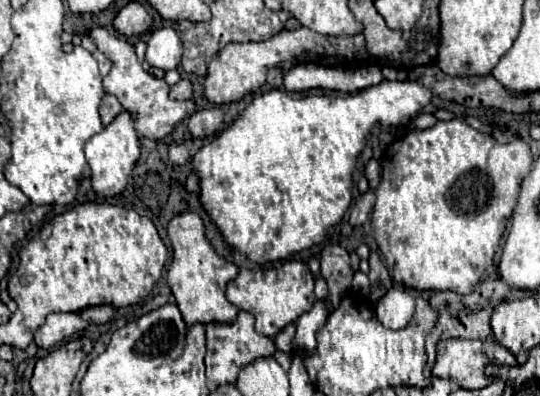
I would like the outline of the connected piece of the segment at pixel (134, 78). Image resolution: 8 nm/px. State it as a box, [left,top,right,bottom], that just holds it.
[89,27,195,139]

